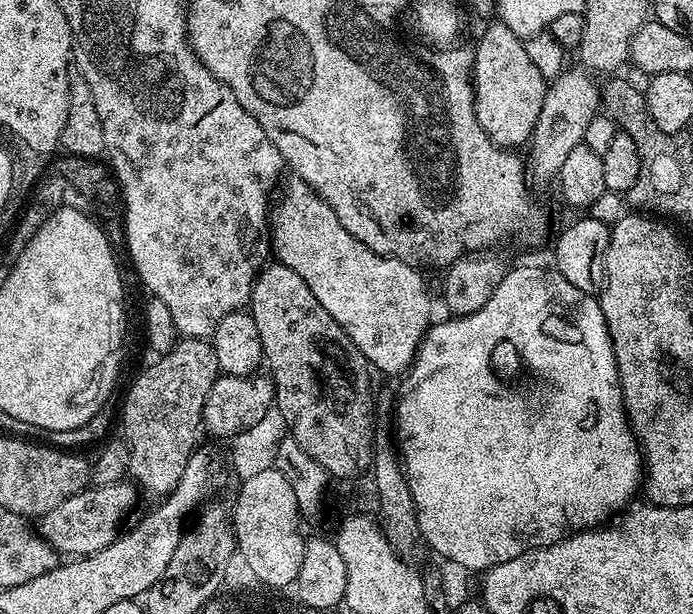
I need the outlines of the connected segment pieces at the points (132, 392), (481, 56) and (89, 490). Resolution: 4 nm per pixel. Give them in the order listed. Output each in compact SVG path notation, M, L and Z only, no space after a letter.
M198 336L177 339L170 352L165 352L133 382L124 396L124 433L123 439L128 446L128 470L131 479L141 489L153 492L156 498L168 496L178 486L182 470L192 453L197 451L196 435L202 432L202 417L206 394L214 386L217 376L221 375L216 351L207 339Z
M493 22L474 44L470 69L478 122L492 143L509 150L519 149L519 144L527 145L531 141L546 91L546 80L531 62L524 43L504 24Z
M131 483L107 484L101 488L89 486L84 491L66 498L49 512L45 512L39 521L39 533L50 543L56 552L68 558L93 556L98 550L110 546L118 535L116 523L136 504L137 489Z

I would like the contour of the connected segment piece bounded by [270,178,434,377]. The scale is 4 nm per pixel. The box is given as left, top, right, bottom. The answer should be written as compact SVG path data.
M295 178L285 179L284 197L280 201L273 203L270 208L270 236L272 232L272 252L277 261L285 264L322 302L326 309L326 314L346 330L350 342L358 346L358 350L363 354L373 369L385 372L388 376L399 377L407 373L412 367L412 359L416 357L416 352L420 348L420 342L424 339L425 332L433 323L432 300L428 297L428 288L424 285L424 280L419 271L412 265L396 259L395 256L383 256L370 246L366 246L342 222L338 222L338 214L324 201L321 196L317 196L316 191L306 182Z

